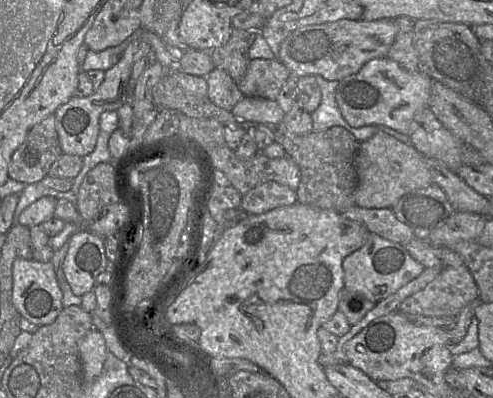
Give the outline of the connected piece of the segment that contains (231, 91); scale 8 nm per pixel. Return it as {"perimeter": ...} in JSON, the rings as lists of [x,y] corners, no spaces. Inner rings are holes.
{"perimeter":[[[214,68],[207,76],[208,98],[218,107],[231,111],[244,97],[238,83],[224,70]]]}

